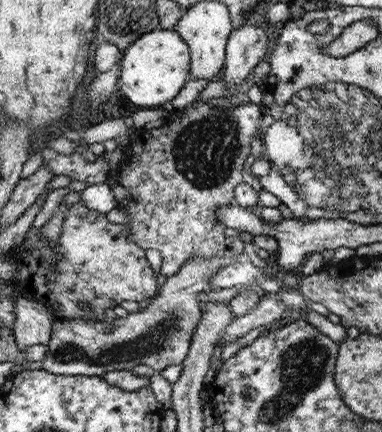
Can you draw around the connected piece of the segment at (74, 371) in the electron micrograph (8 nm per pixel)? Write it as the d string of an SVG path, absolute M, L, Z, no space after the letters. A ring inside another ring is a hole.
M229 250L224 256L215 254L210 258L191 258L176 274L166 276L165 283L151 303L137 313L115 320L106 318L101 322L55 319L41 370L54 374L103 377L111 371L130 370L136 365L148 365L160 373L170 366L181 365L188 356L194 330L203 316L199 293L209 290L210 279L221 268L242 261L247 256L257 261L254 250L245 250L241 255Z

